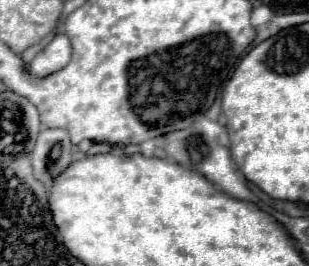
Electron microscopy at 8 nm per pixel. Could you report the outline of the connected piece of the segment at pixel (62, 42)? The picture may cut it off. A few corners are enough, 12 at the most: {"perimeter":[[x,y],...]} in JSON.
{"perimeter":[[66,34],[36,54],[30,72],[38,78],[58,72],[72,56]]}

